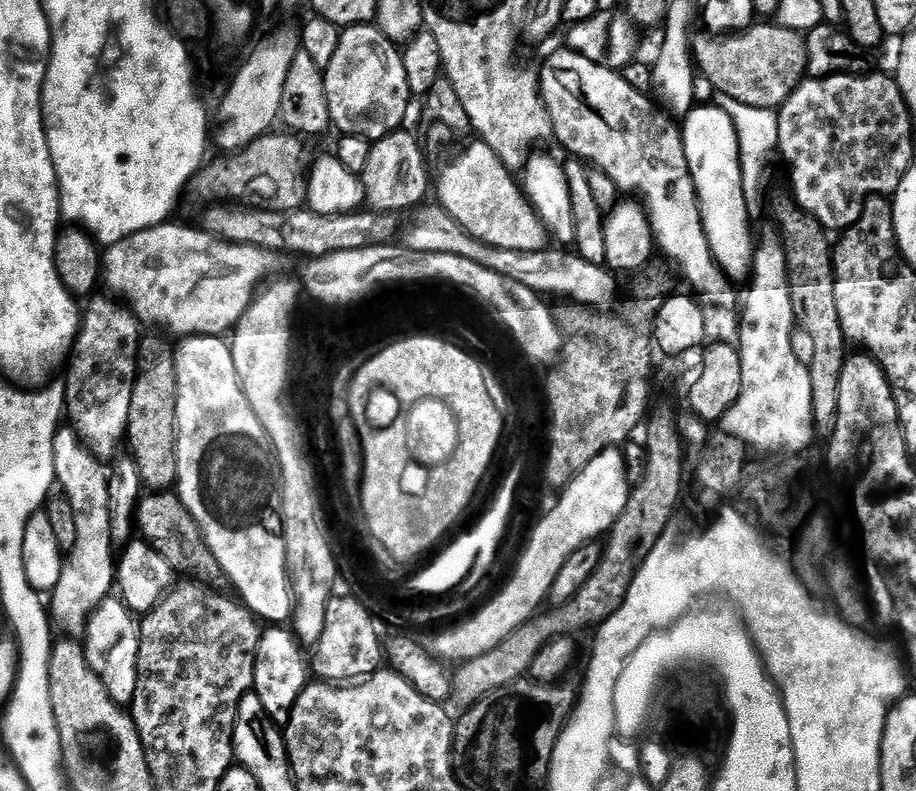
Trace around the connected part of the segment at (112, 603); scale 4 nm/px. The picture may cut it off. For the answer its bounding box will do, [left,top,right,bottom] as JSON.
[82,598,140,706]

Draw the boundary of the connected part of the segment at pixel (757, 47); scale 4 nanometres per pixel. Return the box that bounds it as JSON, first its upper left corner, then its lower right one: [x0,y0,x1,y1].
[690,22,805,109]

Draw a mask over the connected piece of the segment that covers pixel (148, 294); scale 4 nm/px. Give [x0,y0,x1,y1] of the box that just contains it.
[102,222,271,338]

